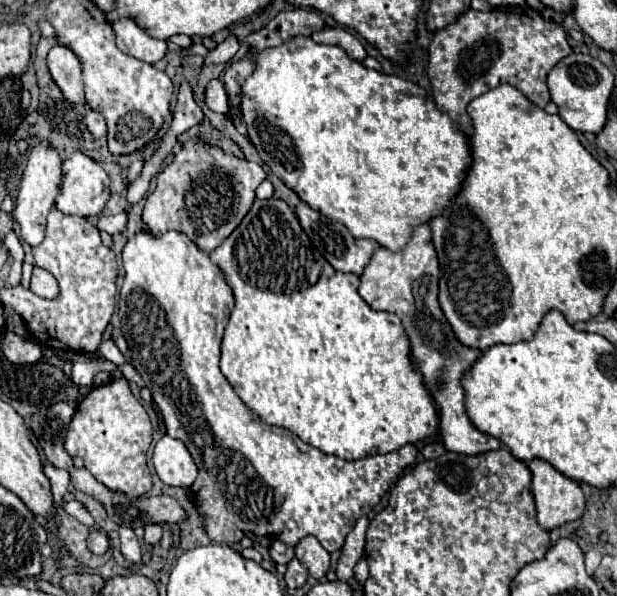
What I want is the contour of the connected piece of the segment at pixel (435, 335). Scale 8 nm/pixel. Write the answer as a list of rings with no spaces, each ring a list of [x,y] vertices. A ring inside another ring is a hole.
[[[427,223],[413,229],[409,243],[393,253],[385,247],[377,247],[369,265],[361,273],[359,295],[377,311],[389,311],[401,317],[403,327],[411,341],[411,353],[419,365],[425,383],[429,385],[441,417],[441,437],[447,451],[461,455],[479,455],[501,447],[501,441],[481,433],[465,413],[465,393],[461,387],[463,373],[477,361],[481,351],[461,345],[437,301],[437,283],[439,283],[439,261],[431,243],[431,229]],[[441,385],[441,387],[437,387]],[[437,387],[437,389],[435,389]]]

